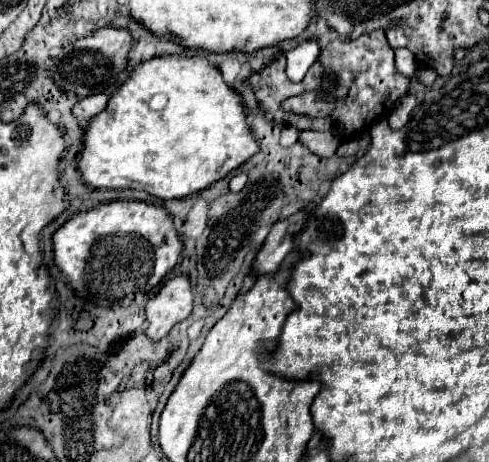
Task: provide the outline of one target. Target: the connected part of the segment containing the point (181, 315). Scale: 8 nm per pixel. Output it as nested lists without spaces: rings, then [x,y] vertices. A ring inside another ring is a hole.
[[[176,275],[146,303],[146,335],[160,341],[168,331],[192,313],[192,289],[186,275]]]

